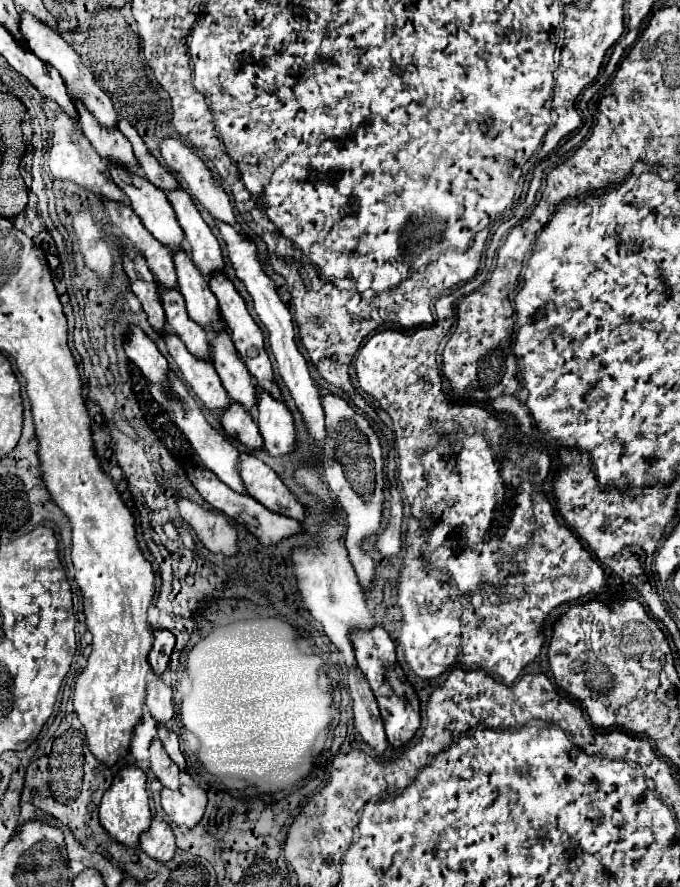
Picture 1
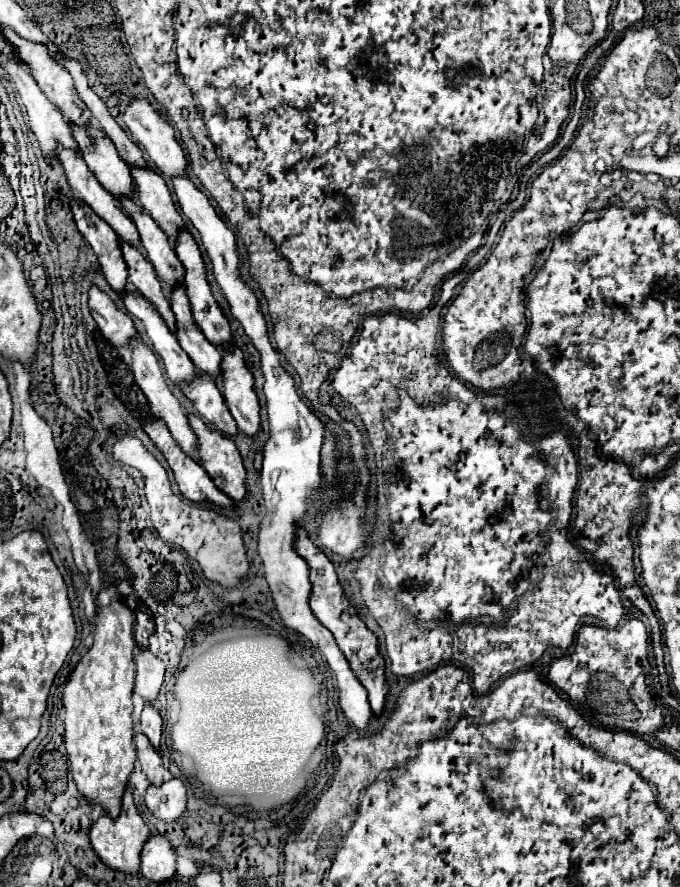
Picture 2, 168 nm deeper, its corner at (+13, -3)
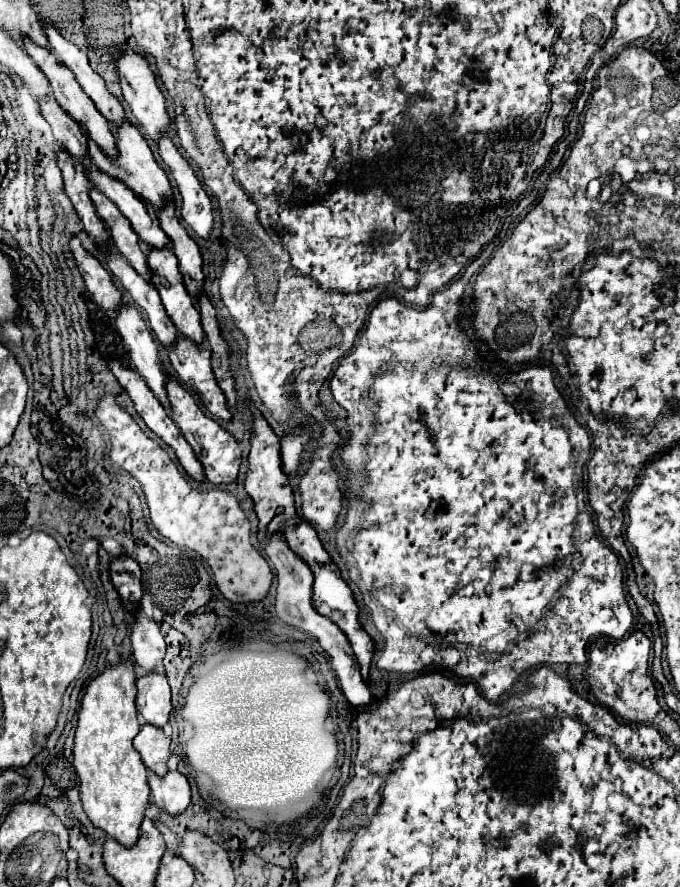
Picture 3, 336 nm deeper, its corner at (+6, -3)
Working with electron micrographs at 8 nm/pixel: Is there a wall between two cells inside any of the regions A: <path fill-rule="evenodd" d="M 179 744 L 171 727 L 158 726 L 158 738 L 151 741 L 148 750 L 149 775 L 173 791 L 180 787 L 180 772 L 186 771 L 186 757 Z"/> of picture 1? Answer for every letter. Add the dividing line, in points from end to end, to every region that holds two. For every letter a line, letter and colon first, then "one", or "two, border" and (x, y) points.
A: two, border (159, 738), (166, 754), (180, 771)

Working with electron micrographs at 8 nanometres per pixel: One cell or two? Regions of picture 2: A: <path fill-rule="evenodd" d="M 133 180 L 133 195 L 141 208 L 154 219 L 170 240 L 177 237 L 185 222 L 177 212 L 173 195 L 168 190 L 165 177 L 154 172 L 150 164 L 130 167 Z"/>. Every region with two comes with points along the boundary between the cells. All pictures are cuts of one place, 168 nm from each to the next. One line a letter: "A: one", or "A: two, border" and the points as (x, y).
A: one

